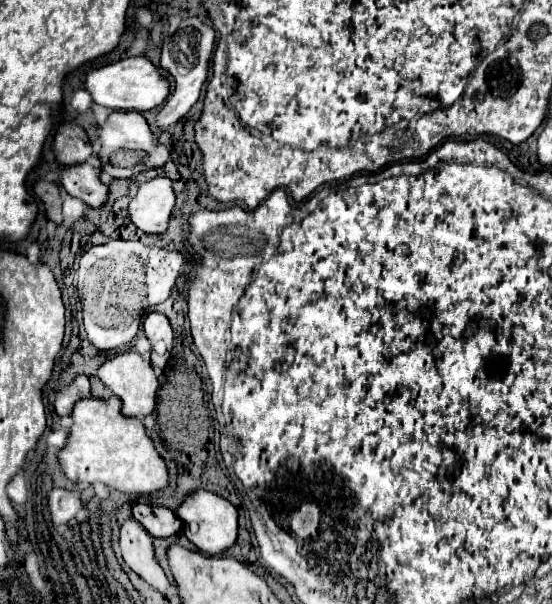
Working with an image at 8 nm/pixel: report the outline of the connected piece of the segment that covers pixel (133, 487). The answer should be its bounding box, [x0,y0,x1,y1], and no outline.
[58,397,168,495]

